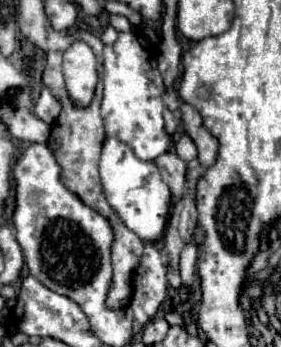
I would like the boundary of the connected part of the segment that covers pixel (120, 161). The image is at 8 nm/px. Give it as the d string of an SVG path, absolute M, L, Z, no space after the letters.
M105 139L101 161L99 161L99 173L103 189L107 191L107 201L115 209L115 213L123 219L123 223L135 231L143 241L155 241L163 235L167 215L169 215L169 203L171 193L169 187L163 183L157 165L153 161L141 161L133 155L133 151L121 143L119 139Z

